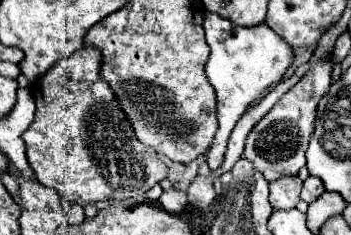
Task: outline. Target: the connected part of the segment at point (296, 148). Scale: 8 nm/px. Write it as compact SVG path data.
M322 58L294 84L276 104L274 108L252 128L246 138L244 156L250 158L254 168L264 174L268 182L278 180L282 176L296 176L298 170L306 164L306 148L310 142L310 130L314 130L314 110L318 106L318 98L326 94L332 82L332 60Z

